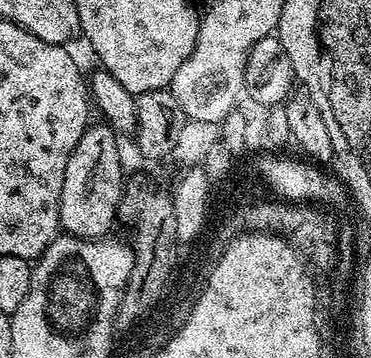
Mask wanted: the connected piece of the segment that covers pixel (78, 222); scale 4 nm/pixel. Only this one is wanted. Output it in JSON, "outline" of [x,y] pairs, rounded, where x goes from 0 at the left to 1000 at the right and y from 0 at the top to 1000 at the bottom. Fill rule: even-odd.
{"outline":[[[248,344],[186,436],[159,550],[159,628],[202,665],[286,665],[318,612],[337,536],[321,385],[286,344]]]}

